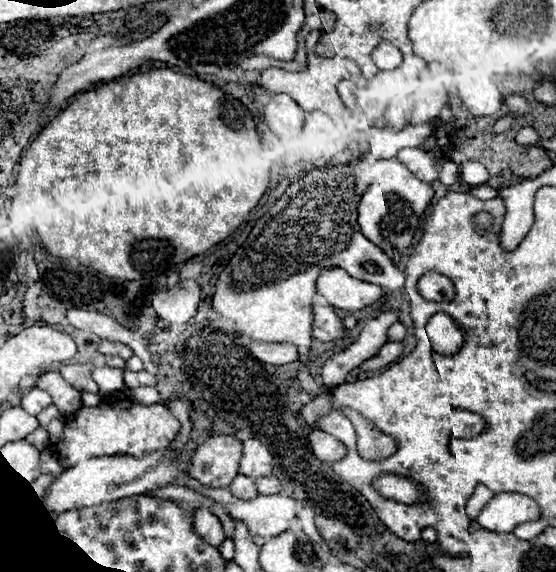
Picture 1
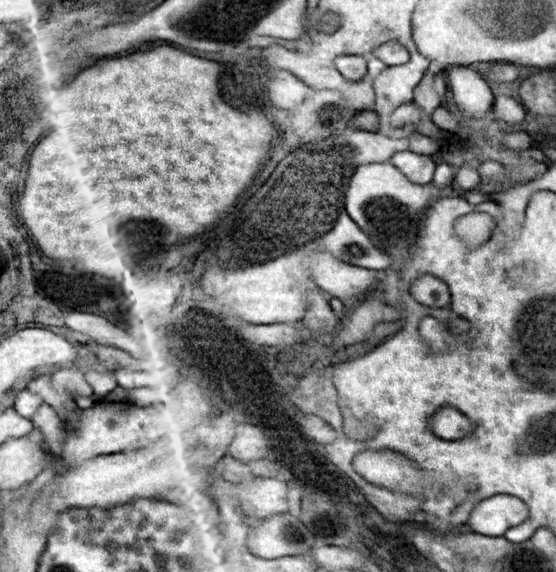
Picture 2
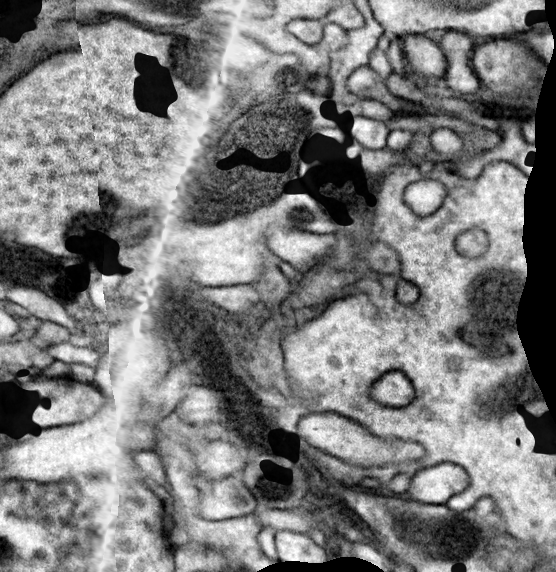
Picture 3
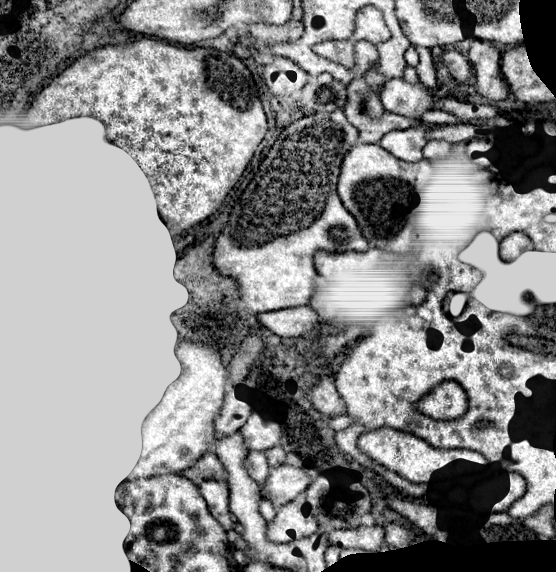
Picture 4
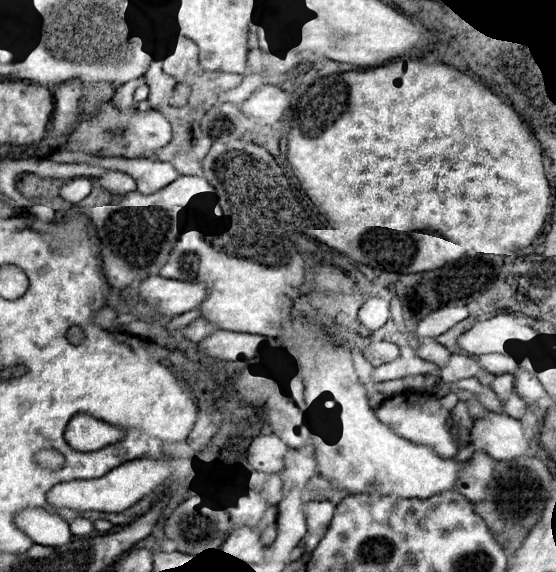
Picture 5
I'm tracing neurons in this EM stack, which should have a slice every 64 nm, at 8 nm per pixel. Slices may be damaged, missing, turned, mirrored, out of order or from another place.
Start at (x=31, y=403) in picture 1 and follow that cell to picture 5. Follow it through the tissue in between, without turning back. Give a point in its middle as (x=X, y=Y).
(x=515, y=409)

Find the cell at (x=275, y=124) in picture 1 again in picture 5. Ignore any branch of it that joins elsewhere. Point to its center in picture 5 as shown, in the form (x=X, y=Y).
(x=263, y=106)

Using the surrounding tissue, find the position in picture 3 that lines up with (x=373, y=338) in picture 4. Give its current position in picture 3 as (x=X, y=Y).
(x=324, y=321)

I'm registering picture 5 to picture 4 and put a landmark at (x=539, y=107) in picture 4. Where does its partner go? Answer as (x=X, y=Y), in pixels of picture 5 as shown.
(x=17, y=146)

